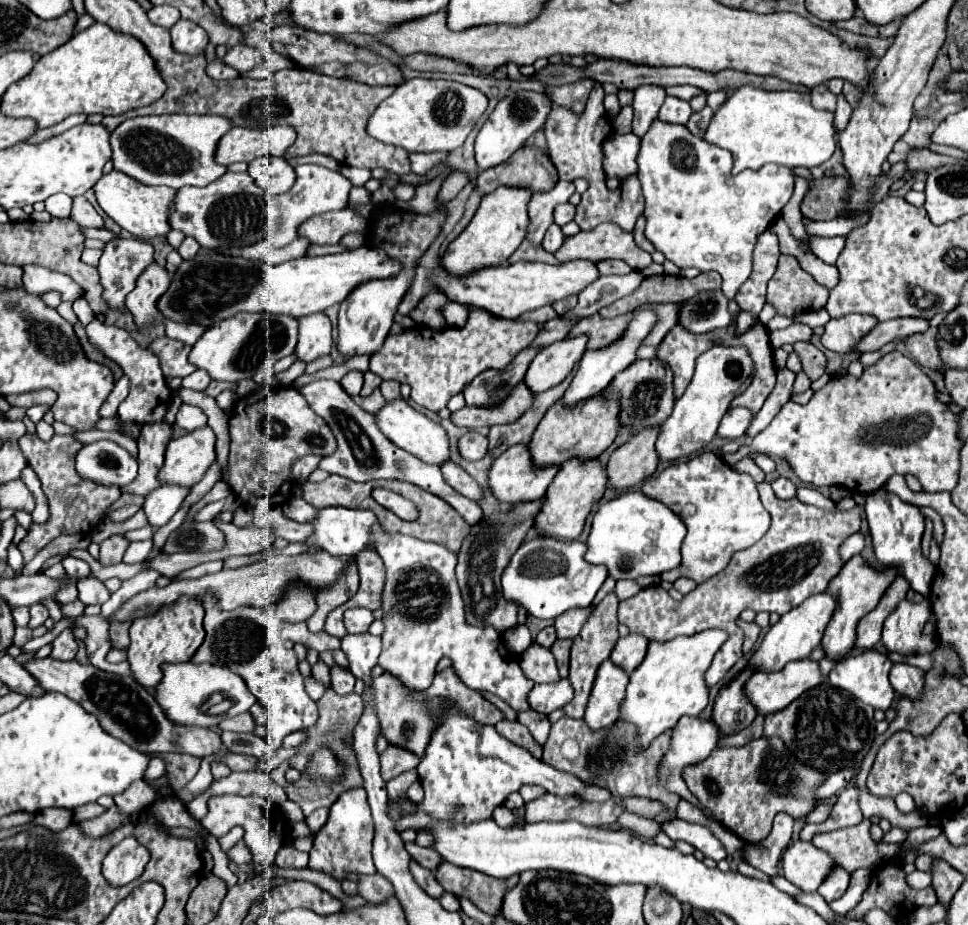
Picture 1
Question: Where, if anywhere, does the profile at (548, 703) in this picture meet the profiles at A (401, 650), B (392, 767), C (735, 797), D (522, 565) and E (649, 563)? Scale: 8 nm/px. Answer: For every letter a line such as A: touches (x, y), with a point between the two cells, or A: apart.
A: touches (526, 696)
B: apart
C: apart
D: apart
E: apart

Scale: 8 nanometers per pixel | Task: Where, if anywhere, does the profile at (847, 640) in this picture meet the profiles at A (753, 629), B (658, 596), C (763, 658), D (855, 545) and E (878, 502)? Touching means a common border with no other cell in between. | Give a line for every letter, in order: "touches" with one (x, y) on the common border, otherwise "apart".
A: apart
B: touches (835, 576)
C: touches (831, 616)
D: touches (852, 557)
E: touches (894, 568)

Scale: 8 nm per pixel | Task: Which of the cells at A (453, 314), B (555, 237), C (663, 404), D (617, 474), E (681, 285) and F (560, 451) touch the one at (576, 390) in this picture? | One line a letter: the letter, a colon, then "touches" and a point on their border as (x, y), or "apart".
A: apart
B: apart
C: touches (618, 373)
D: apart
E: touches (640, 307)
F: touches (581, 400)

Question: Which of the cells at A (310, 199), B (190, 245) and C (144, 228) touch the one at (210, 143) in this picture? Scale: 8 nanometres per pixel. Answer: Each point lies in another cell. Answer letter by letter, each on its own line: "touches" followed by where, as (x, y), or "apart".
A: touches (204, 185)
B: apart
C: touches (144, 183)

